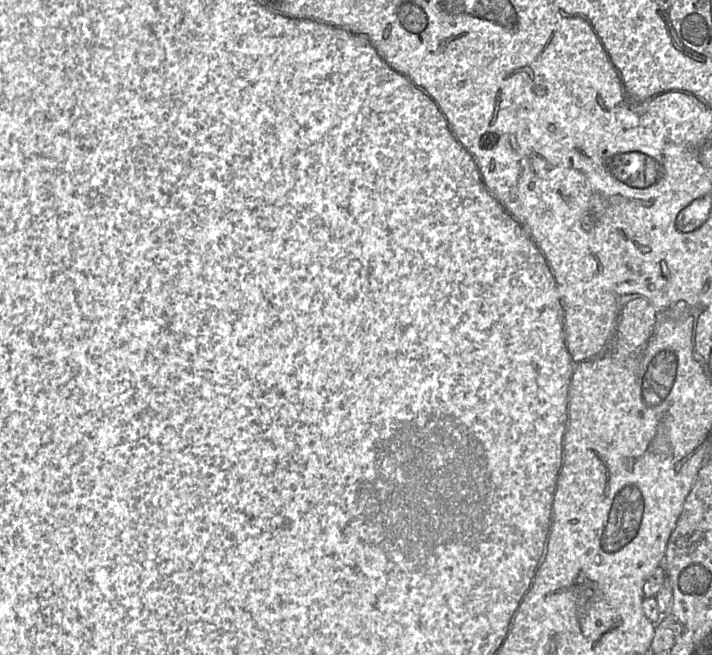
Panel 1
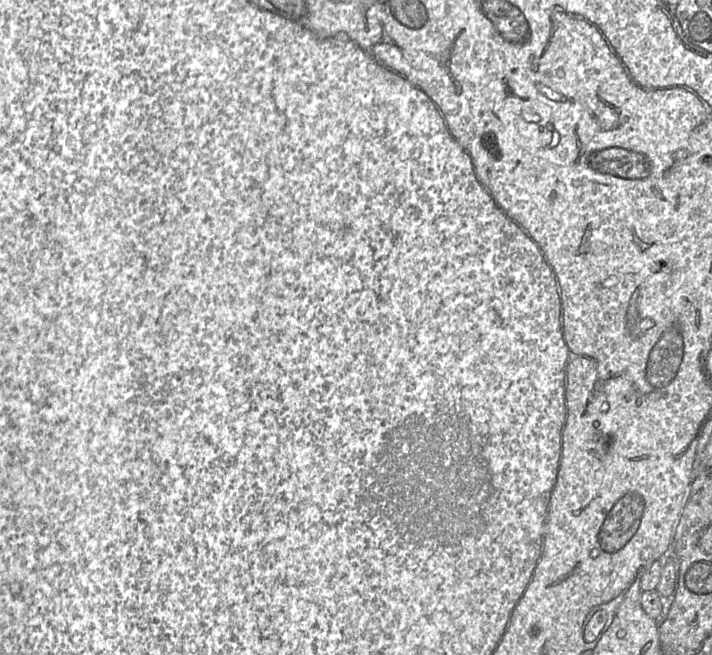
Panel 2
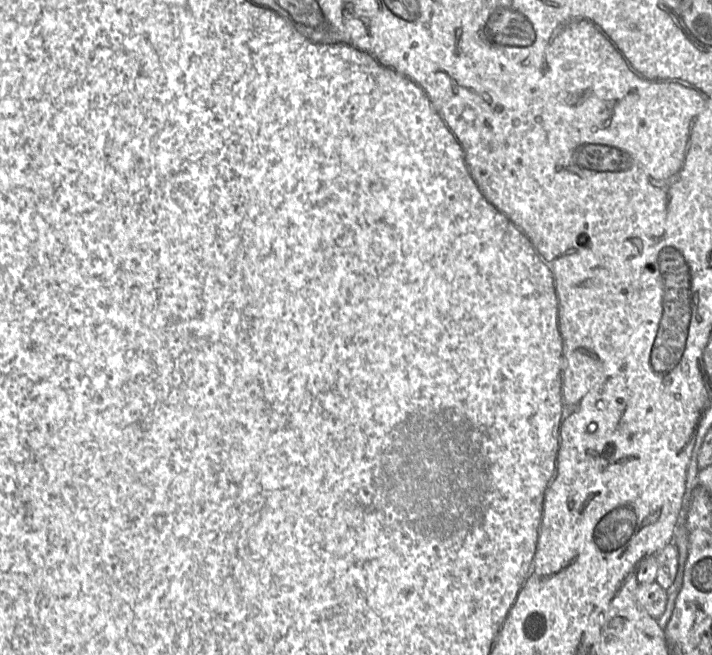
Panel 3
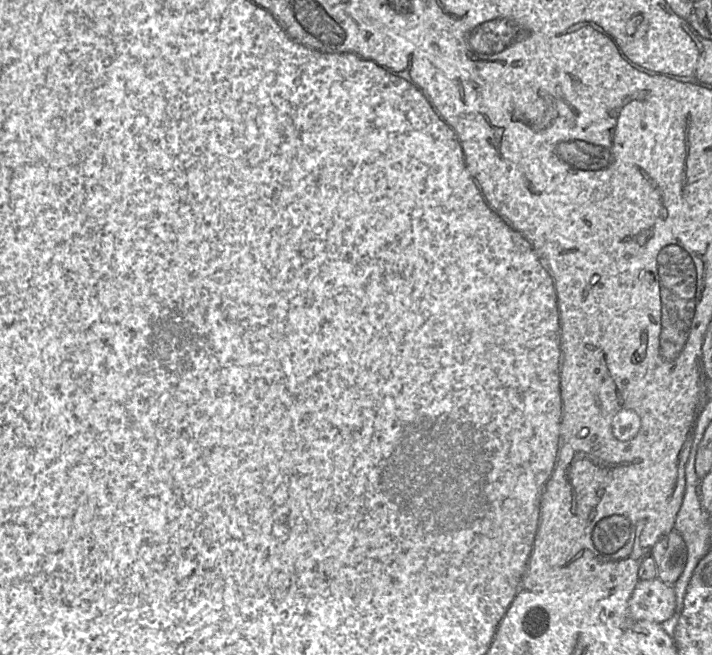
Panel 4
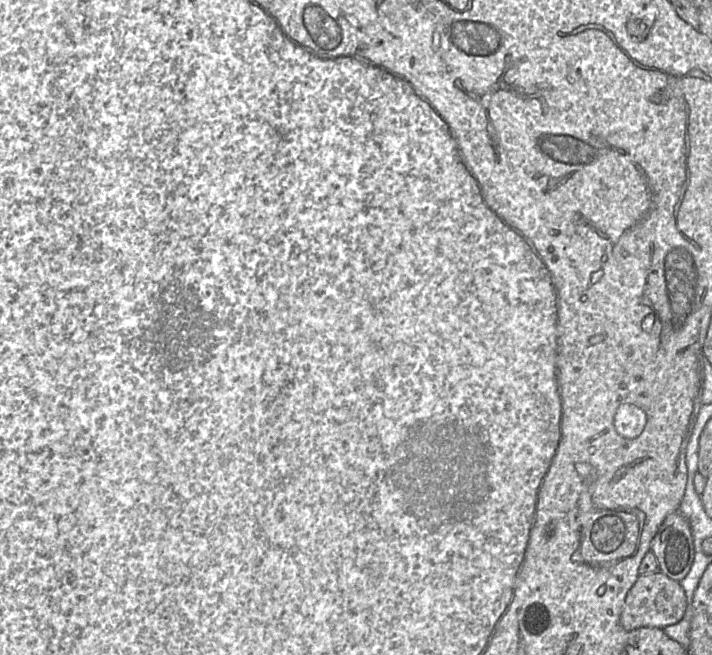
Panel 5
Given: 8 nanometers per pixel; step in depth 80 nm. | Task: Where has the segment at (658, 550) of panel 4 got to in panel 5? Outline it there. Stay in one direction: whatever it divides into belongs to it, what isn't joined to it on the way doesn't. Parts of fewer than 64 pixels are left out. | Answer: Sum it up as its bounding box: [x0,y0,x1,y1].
[650,510,694,581]

